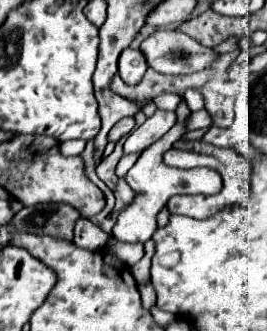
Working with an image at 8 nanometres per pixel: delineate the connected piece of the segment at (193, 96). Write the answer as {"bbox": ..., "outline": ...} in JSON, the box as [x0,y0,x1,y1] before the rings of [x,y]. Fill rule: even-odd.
{"bbox":[183,89,203,111],"outline":[[[187,89],[185,95],[183,95],[183,99],[187,101],[187,107],[189,107],[191,111],[203,109],[203,99],[201,99],[201,91],[199,91],[199,89]]]}

